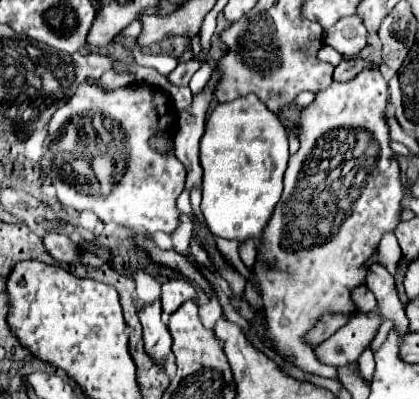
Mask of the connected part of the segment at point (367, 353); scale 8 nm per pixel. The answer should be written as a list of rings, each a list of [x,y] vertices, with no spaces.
[[[370,346],[362,352],[362,356],[358,358],[358,364],[360,364],[360,372],[362,372],[362,376],[372,380],[372,374],[374,374],[374,352],[372,352]]]

